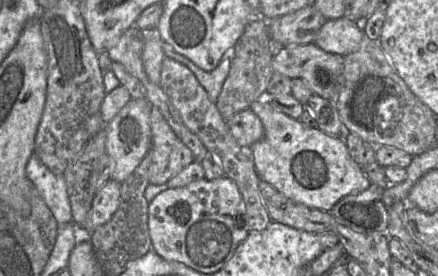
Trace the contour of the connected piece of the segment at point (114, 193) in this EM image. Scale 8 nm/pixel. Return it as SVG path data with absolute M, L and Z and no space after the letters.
M113 179L105 183L95 195L86 226L81 227L88 232L92 232L112 218L120 204L121 185Z

